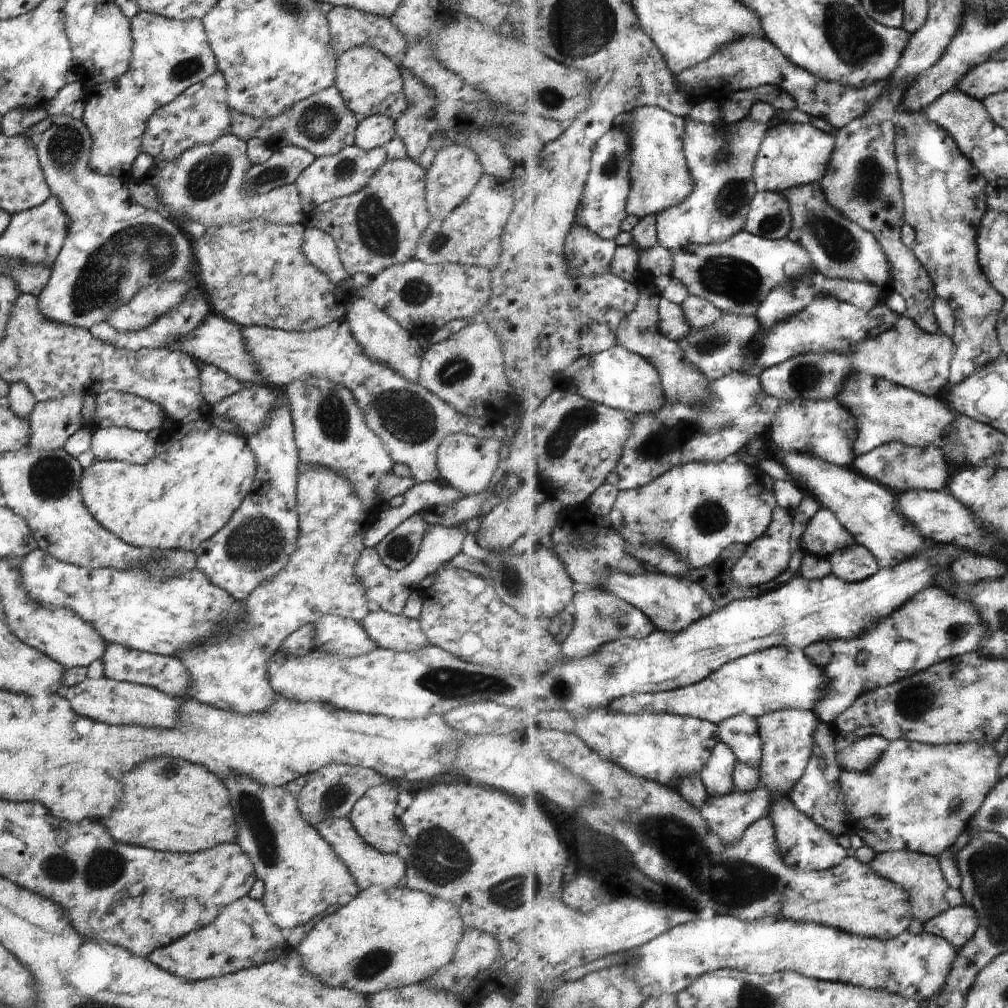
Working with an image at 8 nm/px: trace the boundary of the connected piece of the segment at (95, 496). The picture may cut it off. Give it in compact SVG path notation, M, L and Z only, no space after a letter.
M210 418L185 423L182 425L174 424L172 427L162 430L162 434L157 439L156 457L146 465L134 465L125 461L100 461L95 460L91 466L82 469L81 480L79 481L79 492L90 515L109 532L112 532L117 538L134 547L150 549L173 549L194 553L202 543L207 542L228 524L236 511L240 509L244 498L252 491L253 481L257 474L256 457L247 444L247 440L240 435L226 433L215 428L211 424Z

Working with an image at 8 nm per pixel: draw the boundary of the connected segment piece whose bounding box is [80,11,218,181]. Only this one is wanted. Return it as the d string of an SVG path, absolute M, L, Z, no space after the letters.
M140 11L129 22L133 39L133 56L128 71L117 81L92 86L92 89L87 91L85 110L80 119L89 129L92 140L87 168L90 172L115 177L121 181L131 179L132 165L141 153L141 137L146 129L145 123L148 118L158 108L173 102L184 90L203 82L218 71L215 55L208 45L201 20L180 21Z

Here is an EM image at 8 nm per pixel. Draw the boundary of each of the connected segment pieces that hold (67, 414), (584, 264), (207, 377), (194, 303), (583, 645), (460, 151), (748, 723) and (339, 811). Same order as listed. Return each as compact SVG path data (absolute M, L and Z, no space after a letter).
M69 393L59 398L37 402L34 411L28 417L31 427L29 446L44 451L63 449L67 439L83 426L81 413L84 409L85 398L77 393Z
M577 220L567 238L567 254L575 275L598 277L611 270L619 245L601 238Z
M200 364L200 393L204 401L212 406L220 403L244 388L232 376L213 365Z
M195 284L192 285L191 292L187 295L187 298L172 311L160 316L151 326L148 328L133 332L117 332L110 324L99 323L95 325L89 332L93 338L104 342L105 344L114 346L116 349L125 349L135 352L144 348L148 349L166 349L172 347L175 343L186 339L190 332L193 332L205 319L208 314L213 312L210 304L202 292L202 288Z
M605 588L585 590L576 594L575 602L571 607L570 616L574 616L574 632L564 642L563 656L588 657L595 654L603 645L617 639L633 637L634 639L646 639L656 633L655 623L638 608L635 608L626 600L608 593Z
M449 143L436 151L432 165L427 169L425 183L427 210L431 219L447 218L472 193L483 174L478 156L465 145Z
M737 715L719 726L721 740L732 748L739 763L752 767L762 766L764 746L756 717Z
M335 763L321 767L318 771L311 772L302 790L295 794L296 806L300 816L306 824L315 826L328 818L344 818L349 815L352 807L370 788L390 782L378 772L373 772L365 767L355 765L338 765Z

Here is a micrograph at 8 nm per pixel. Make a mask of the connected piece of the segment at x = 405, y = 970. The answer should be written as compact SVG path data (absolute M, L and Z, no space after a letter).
M370 886L359 891L346 906L320 919L295 950L300 954L304 970L316 980L326 986L342 987L365 997L381 990L427 981L442 966L452 962L456 944L466 928L468 926L462 922L456 908L446 900L432 898L420 890L410 890L408 886Z

